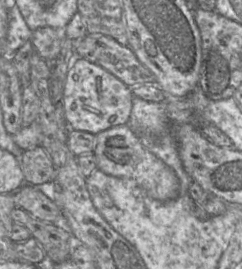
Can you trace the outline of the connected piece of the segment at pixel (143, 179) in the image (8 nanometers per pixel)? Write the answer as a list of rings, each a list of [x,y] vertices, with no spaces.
[[[128,125],[98,133],[93,155],[97,169],[107,175],[134,180],[153,199],[168,201],[179,195],[179,179],[174,170],[145,148]]]

